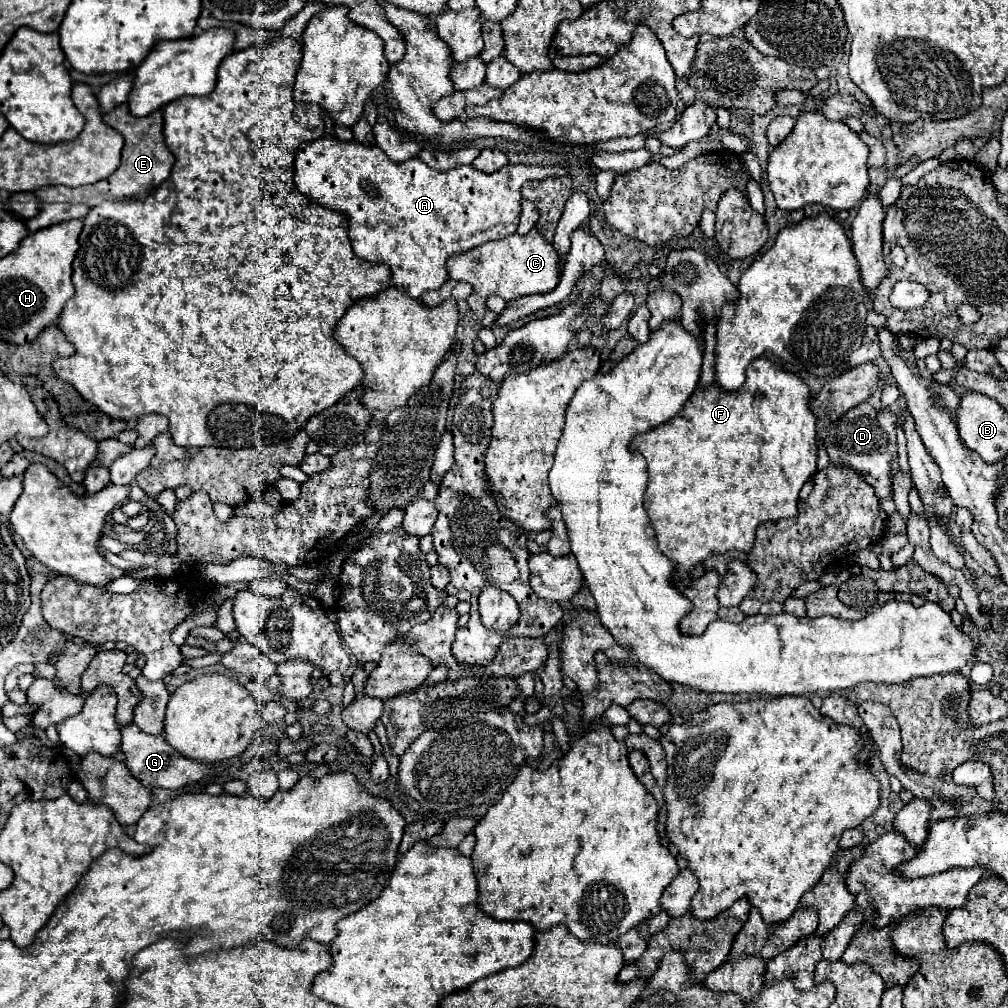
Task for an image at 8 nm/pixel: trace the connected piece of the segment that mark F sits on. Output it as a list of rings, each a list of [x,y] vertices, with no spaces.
[[[756,358],[752,360],[752,364],[746,368],[746,382],[740,390],[724,390],[718,384],[710,384],[710,386],[696,386],[696,390],[692,392],[692,396],[688,398],[684,410],[674,416],[672,420],[668,420],[666,424],[660,424],[640,436],[636,436],[636,440],[632,442],[632,448],[638,450],[648,464],[648,490],[644,494],[644,508],[652,520],[652,526],[656,530],[656,540],[658,540],[658,548],[660,552],[664,552],[664,556],[668,556],[672,562],[678,564],[678,572],[674,574],[676,580],[680,580],[694,564],[708,560],[712,554],[724,554],[730,550],[736,552],[744,552],[748,554],[754,548],[754,534],[756,534],[756,526],[766,522],[766,520],[782,520],[782,518],[794,518],[798,512],[798,492],[800,488],[812,478],[812,474],[816,472],[816,414],[810,408],[810,388],[808,384],[792,372],[782,370],[780,366],[776,366],[774,362],[770,362],[768,358]]]

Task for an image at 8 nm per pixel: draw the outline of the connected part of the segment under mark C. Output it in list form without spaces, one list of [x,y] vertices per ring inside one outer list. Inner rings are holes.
[[[532,228],[526,236],[512,234],[448,258],[448,276],[452,280],[472,284],[482,300],[486,300],[490,294],[498,294],[504,300],[514,300],[518,296],[552,292],[558,286],[562,272],[560,254],[552,246],[552,242],[548,242],[536,228]]]

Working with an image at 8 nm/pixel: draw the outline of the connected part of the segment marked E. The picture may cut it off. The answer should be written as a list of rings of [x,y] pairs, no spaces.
[[[118,104],[112,112],[104,116],[104,122],[124,136],[124,148],[122,148],[122,162],[120,168],[110,174],[106,180],[90,184],[90,186],[44,186],[36,190],[36,196],[42,202],[70,202],[70,204],[88,204],[98,206],[100,200],[120,200],[120,198],[144,198],[152,194],[160,184],[164,184],[170,176],[170,168],[174,166],[174,154],[166,148],[164,136],[162,136],[162,110],[156,110],[148,116],[134,116],[128,110],[128,104]]]

